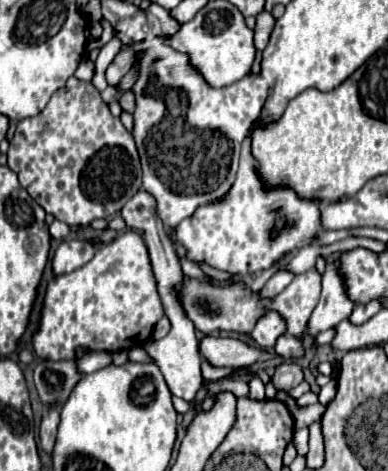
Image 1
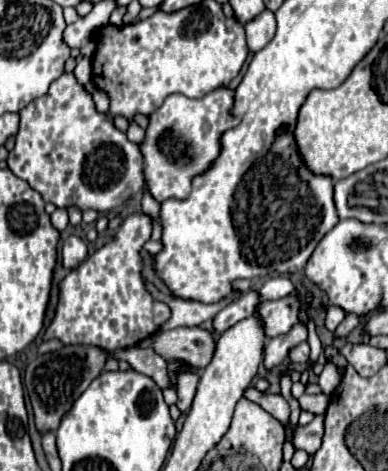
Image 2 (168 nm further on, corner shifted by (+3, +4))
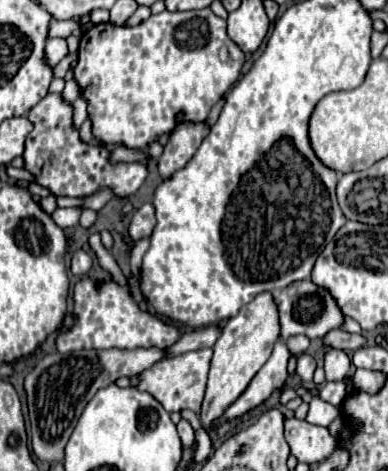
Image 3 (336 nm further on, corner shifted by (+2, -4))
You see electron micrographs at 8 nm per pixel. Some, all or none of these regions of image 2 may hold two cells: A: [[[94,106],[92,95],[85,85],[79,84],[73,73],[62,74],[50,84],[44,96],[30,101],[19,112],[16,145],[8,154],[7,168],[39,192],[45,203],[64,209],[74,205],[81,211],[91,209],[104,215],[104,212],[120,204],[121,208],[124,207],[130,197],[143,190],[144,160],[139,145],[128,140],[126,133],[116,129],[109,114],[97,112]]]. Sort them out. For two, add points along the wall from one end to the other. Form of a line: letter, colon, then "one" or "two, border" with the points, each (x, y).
A: one

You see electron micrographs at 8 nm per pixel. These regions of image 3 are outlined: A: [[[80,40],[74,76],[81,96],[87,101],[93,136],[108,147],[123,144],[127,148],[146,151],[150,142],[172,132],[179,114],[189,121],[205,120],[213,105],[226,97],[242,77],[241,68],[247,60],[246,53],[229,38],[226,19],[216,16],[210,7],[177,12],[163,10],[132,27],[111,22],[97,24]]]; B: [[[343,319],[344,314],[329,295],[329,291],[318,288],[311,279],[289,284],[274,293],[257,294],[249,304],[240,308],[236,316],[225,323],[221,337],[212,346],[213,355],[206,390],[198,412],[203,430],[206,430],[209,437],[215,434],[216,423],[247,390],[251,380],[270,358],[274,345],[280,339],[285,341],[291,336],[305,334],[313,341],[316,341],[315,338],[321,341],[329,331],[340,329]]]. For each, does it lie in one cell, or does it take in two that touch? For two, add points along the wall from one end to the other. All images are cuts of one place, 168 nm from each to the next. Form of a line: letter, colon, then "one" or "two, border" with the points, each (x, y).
A: one
B: two, border (272, 293), (277, 310), (280, 338)

